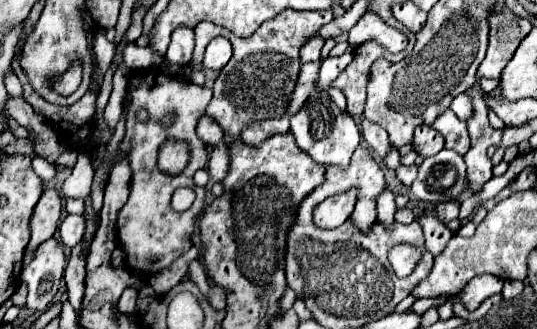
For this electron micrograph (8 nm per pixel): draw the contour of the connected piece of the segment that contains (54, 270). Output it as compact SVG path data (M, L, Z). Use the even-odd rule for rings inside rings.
M50 238L38 246L34 260L22 270L22 278L28 282L28 308L32 312L44 312L60 290L64 274L64 252L62 246Z

